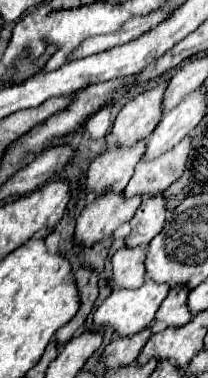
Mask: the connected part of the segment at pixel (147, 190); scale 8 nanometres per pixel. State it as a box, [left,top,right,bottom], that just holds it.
[124,136,190,200]

